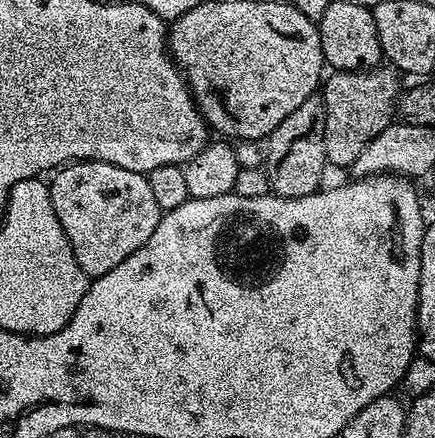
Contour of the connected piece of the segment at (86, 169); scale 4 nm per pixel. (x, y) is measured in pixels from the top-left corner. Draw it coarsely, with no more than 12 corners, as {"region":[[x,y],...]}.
{"region":[[110,163],[52,176],[55,217],[90,277],[147,245],[148,174]]}

